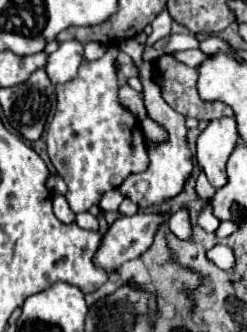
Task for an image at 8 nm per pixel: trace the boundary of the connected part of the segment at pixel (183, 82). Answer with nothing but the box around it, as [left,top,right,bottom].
[153,55,231,121]

